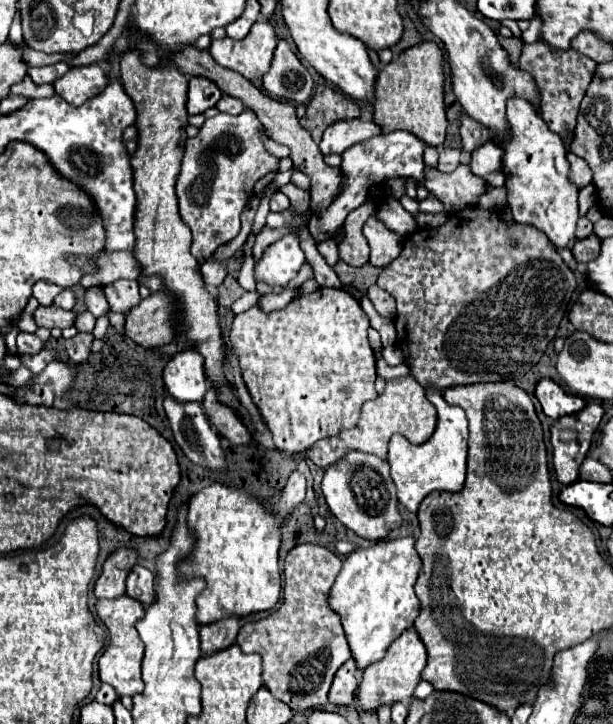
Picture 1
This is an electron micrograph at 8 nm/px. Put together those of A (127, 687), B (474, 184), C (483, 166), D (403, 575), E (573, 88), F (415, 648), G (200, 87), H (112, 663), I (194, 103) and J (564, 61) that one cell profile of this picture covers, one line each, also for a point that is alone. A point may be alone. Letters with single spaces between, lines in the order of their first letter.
A H
B
C
D
E J
F
G I

